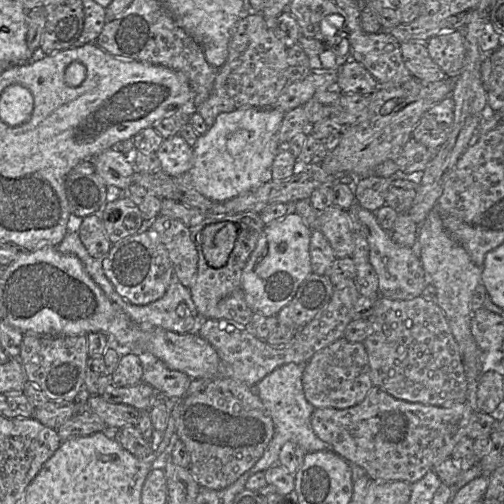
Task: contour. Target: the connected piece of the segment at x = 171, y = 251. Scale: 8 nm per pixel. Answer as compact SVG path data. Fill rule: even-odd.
M158 215L146 227L157 234L173 264L173 273L190 288L197 273L198 252L190 237L190 229L182 221Z

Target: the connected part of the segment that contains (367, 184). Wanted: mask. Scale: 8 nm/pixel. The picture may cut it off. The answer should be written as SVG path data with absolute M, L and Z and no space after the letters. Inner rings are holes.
M368 176L355 180L356 203L362 208L375 212L386 203L386 195L393 178Z

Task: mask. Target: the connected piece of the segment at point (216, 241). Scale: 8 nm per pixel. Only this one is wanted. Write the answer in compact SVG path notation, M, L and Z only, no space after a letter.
M233 222L207 225L201 234L203 255L212 268L223 267L234 248L237 226Z

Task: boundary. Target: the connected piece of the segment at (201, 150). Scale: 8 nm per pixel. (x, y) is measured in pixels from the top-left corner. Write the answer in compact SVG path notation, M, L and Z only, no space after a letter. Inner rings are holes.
M236 108L232 112L221 113L206 133L198 136L193 146L193 165L188 171L195 189L214 202L224 202L241 194L252 191L263 183L272 180L272 165L277 153L281 150L278 142L278 131L285 112L277 108ZM237 130L246 130L249 139L244 150L231 156L226 150L228 137Z

